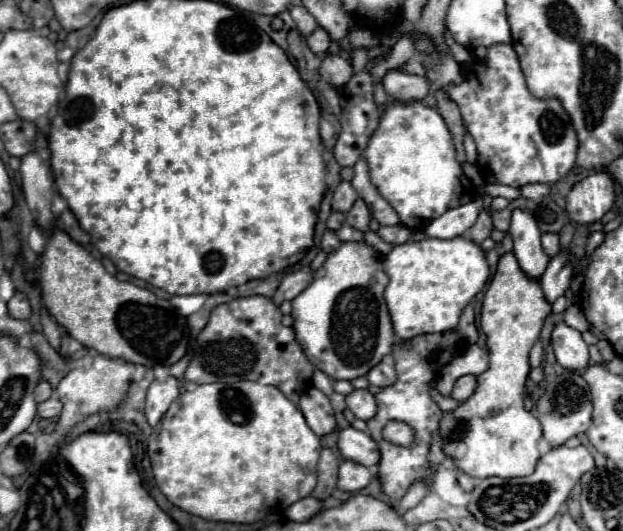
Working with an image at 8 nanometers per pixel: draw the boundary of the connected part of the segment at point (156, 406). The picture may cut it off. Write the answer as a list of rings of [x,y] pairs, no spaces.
[[[168,377],[164,381],[158,381],[158,379],[152,381],[146,395],[146,419],[152,427],[162,419],[162,415],[168,411],[170,403],[178,395],[180,395],[180,385],[176,377]]]

